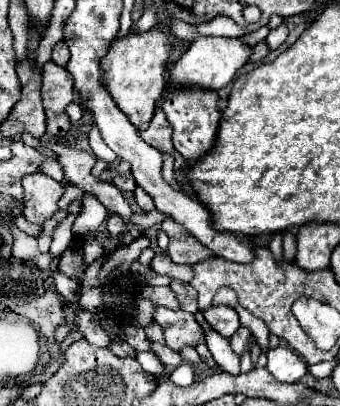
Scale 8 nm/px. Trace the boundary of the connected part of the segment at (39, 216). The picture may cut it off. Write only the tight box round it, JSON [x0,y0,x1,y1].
[23,172,65,224]

